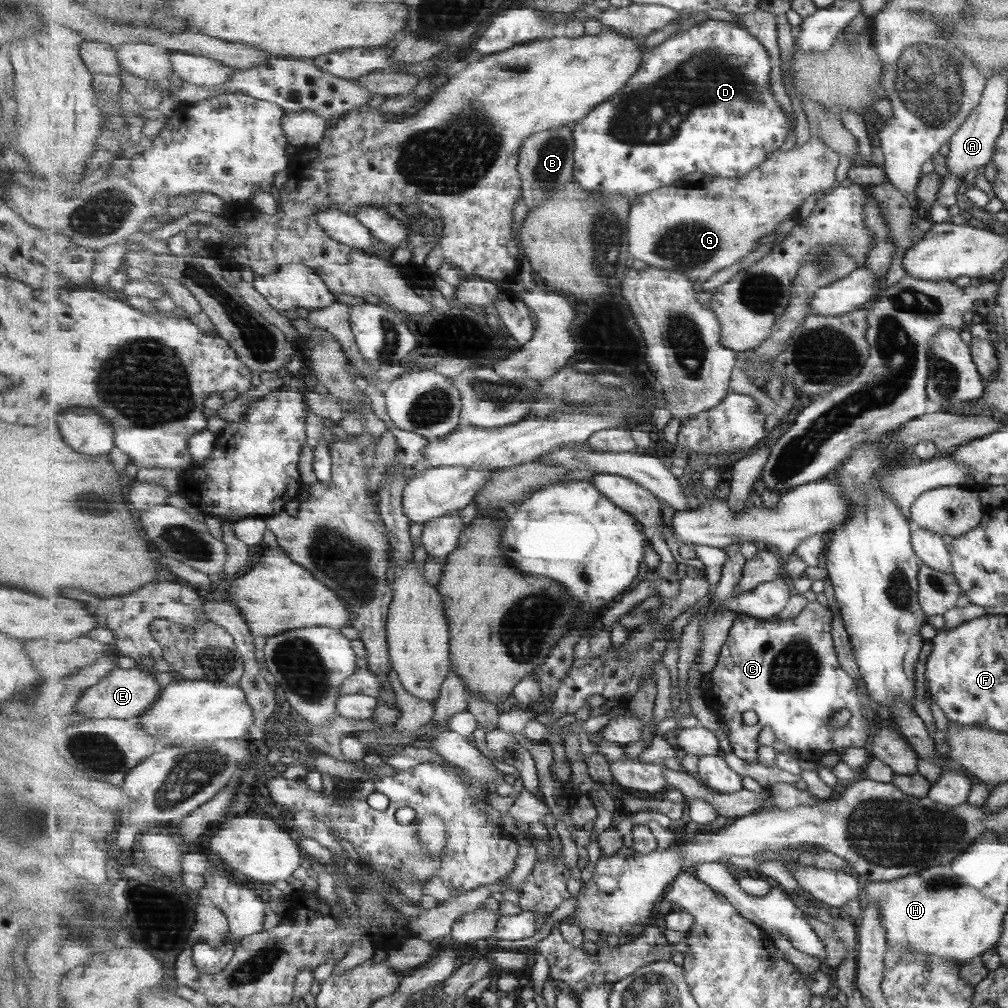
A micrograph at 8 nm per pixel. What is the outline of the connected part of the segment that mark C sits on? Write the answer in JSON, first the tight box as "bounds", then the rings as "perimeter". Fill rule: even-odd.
{"bounds":[702,601,868,763],"perimeter":[[[817,601],[810,602],[799,616],[792,619],[765,620],[743,613],[737,615],[729,639],[720,652],[718,665],[710,672],[714,685],[702,692],[705,706],[715,711],[719,720],[730,730],[729,742],[734,757],[747,763],[757,763],[761,746],[759,734],[765,726],[773,730],[779,742],[797,750],[799,758],[809,760],[811,753],[813,756],[823,756],[831,751],[861,748],[866,744],[868,718],[864,715],[855,680],[839,662],[834,642],[834,622],[831,608],[823,607]],[[842,708],[851,711],[851,720],[843,728],[830,728],[829,719]],[[747,710],[753,710],[758,716],[754,725],[743,722],[743,714]]]}

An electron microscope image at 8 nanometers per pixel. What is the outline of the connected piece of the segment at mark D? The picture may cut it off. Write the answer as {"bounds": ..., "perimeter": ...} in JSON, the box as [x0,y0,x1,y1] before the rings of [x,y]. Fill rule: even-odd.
{"bounds":[572,20,794,205],"perimeter":[[[705,20],[696,24],[691,30],[683,32],[675,38],[669,38],[655,50],[645,51],[641,68],[628,82],[620,93],[611,97],[610,101],[598,104],[583,120],[572,126],[575,139],[576,152],[574,155],[574,182],[578,182],[587,192],[595,192],[607,198],[613,198],[616,194],[625,194],[633,205],[637,198],[645,196],[653,190],[681,183],[681,178],[691,172],[705,172],[713,178],[743,178],[752,170],[767,162],[771,154],[777,153],[785,144],[789,130],[794,128],[791,118],[779,102],[775,100],[775,94],[771,90],[771,56],[767,48],[747,28],[741,27],[737,22],[719,22],[717,20]]]}

